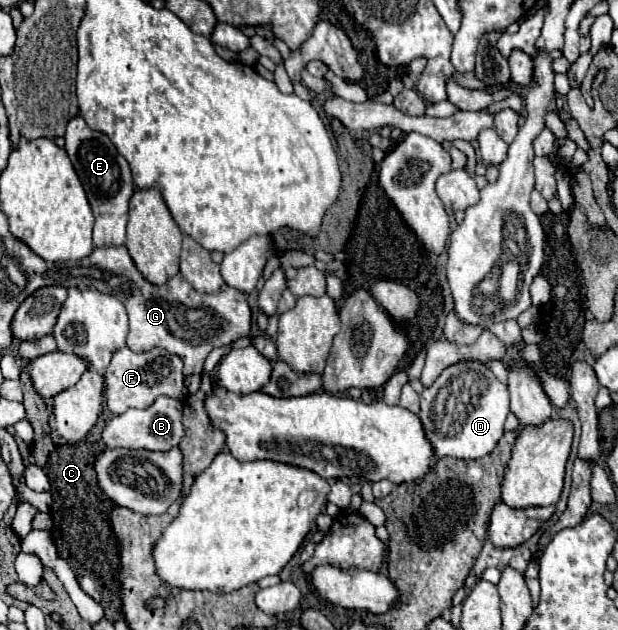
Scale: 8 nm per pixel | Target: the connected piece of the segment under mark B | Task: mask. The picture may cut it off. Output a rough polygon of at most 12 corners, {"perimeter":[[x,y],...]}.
{"perimeter":[[182,402],[114,416],[106,446],[170,450],[184,434]]}

